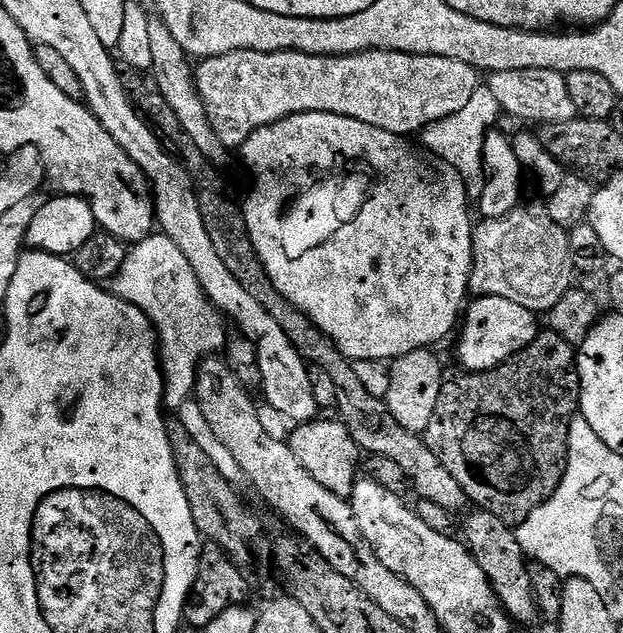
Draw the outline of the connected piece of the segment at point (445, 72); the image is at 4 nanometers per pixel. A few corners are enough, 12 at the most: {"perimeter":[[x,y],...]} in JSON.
{"perimeter":[[234,50],[193,75],[221,144],[305,112],[415,136],[480,71],[445,56]]}

